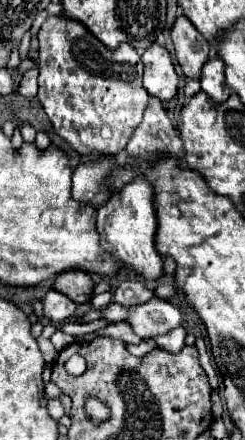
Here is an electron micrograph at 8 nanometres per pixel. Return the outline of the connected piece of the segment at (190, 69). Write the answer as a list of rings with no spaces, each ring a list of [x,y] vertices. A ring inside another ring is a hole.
[[[179,16],[173,30],[171,30],[173,46],[175,46],[175,56],[179,66],[183,68],[183,74],[187,78],[199,80],[201,78],[201,68],[207,62],[211,54],[209,42],[191,28],[191,22],[185,16]]]

